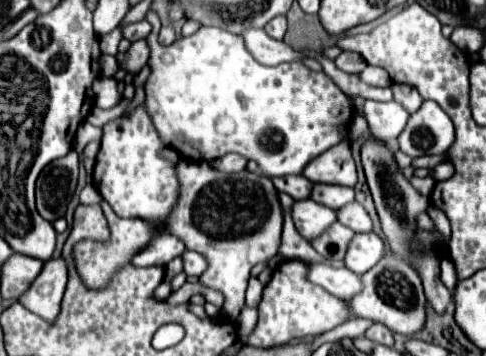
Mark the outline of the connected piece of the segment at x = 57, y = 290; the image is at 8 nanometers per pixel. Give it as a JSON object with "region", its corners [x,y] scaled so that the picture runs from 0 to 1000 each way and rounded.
{"region":[[[130,725],[101,730],[93,736],[76,787],[68,787],[68,798],[60,803],[60,820],[51,820],[51,831],[43,831],[43,843],[35,848],[43,848],[56,871],[93,893],[97,904],[109,904],[121,882],[134,798],[138,798],[138,747]]]}

